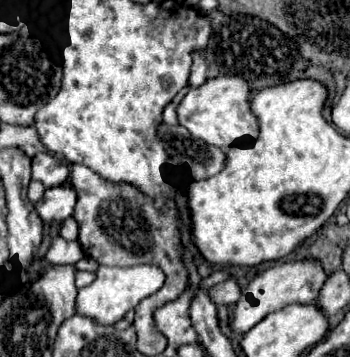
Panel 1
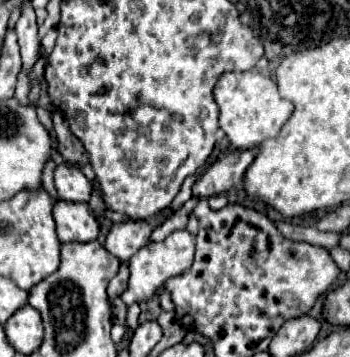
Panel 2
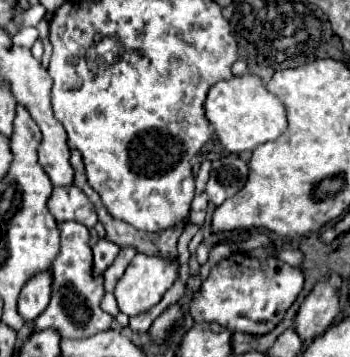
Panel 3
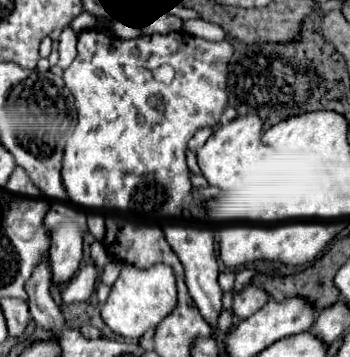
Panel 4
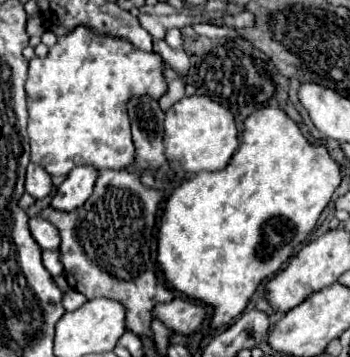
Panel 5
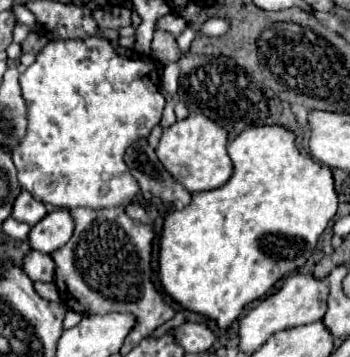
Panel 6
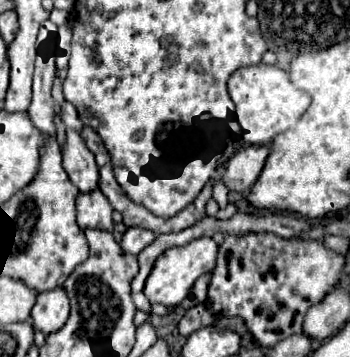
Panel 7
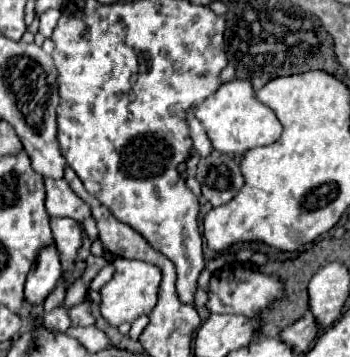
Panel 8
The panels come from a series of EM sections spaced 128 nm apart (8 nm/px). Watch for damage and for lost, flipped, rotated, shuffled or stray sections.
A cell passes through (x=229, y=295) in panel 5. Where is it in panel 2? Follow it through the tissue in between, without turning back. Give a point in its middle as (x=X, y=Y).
(x=340, y=136)

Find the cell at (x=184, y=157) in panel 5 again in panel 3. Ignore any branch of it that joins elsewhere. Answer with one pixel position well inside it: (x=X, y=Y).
(x=245, y=115)

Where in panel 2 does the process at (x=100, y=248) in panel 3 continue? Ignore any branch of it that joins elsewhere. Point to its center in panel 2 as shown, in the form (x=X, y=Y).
(x=125, y=240)

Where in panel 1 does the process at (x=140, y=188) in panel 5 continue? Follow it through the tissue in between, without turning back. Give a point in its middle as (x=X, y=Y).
(x=118, y=227)

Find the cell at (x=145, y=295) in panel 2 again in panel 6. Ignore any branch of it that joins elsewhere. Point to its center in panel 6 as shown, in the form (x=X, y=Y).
(x=84, y=349)

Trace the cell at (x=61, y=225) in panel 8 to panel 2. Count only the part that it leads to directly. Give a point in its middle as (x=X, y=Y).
(x=77, y=345)

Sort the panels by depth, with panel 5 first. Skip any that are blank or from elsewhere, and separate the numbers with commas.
5, 6, 1, 4, 8, 3, 7, 2

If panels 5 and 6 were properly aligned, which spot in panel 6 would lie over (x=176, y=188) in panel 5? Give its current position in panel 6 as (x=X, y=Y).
(x=164, y=213)

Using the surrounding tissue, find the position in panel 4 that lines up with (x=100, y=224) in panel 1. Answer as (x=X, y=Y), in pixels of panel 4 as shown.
(x=114, y=235)

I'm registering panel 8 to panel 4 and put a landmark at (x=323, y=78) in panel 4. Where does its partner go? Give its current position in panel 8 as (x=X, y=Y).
(x=310, y=50)

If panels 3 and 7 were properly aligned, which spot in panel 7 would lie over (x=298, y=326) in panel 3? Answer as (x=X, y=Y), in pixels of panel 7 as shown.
(x=320, y=318)

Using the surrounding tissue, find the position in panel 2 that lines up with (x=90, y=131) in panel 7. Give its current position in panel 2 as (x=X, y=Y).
(x=71, y=135)

